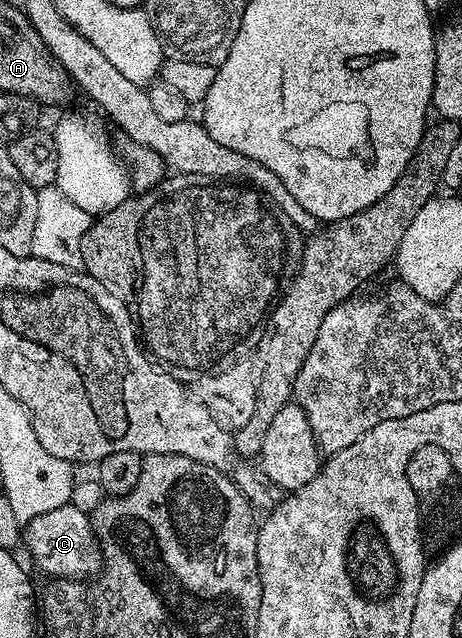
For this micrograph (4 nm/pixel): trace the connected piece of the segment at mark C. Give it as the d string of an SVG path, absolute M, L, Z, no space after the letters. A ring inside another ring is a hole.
M69 503L54 507L30 522L22 533L22 541L28 544L28 553L36 560L36 565L52 579L92 579L99 574L104 557L100 554L100 545L92 530L92 518L87 512Z

